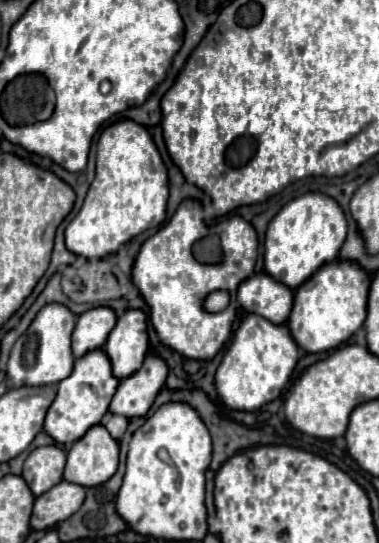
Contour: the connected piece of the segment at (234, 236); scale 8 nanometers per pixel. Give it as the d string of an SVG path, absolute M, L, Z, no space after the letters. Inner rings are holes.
M182 200L170 222L142 244L132 270L132 282L150 304L150 320L158 338L184 358L214 358L232 336L232 322L238 308L236 288L252 276L256 256L258 236L250 222L242 216L232 216L220 222L220 232L216 232L216 226L208 228L202 220L202 204L198 200ZM196 240L200 240L200 262L192 256L192 244ZM214 290L230 292L228 308L218 314L202 310L204 298Z

